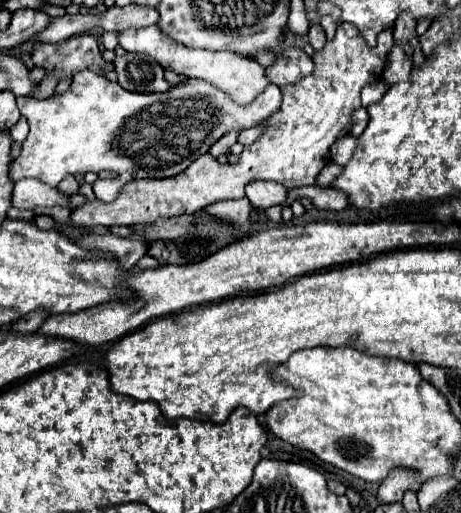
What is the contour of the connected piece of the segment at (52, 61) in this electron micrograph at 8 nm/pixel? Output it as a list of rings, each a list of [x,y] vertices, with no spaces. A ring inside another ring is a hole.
[[[81,34],[67,38],[57,44],[35,44],[33,64],[43,68],[45,72],[55,74],[59,80],[73,78],[77,70],[93,70],[105,76],[113,66],[101,58],[99,44],[93,36]]]

